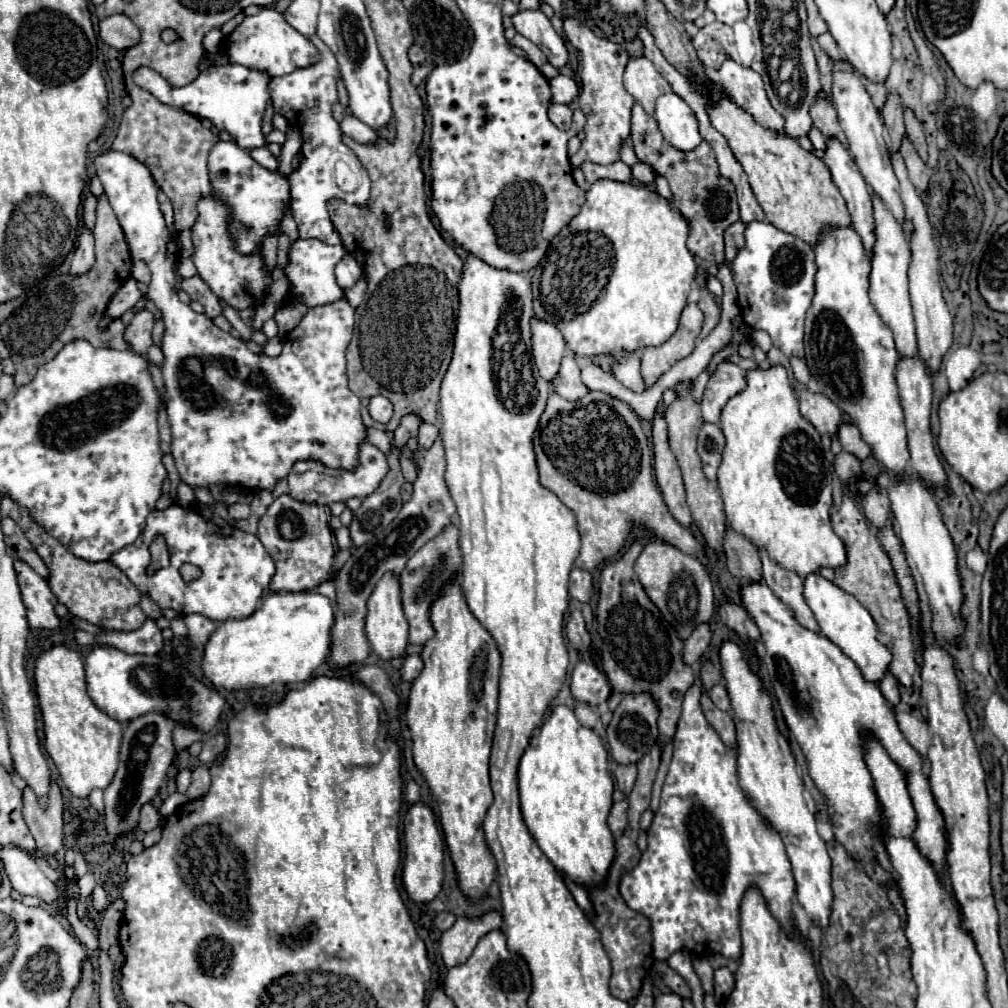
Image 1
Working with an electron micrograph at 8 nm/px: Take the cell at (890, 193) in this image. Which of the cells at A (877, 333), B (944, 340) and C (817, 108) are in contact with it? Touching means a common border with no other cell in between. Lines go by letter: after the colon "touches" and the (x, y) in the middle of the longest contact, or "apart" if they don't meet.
A: apart
B: touches (899, 192)
C: touches (839, 123)

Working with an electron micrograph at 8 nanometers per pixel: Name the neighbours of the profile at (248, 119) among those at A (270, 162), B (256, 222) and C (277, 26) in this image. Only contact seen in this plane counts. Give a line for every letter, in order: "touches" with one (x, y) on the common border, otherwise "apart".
A: touches (257, 147)
B: touches (240, 147)
C: touches (250, 68)

